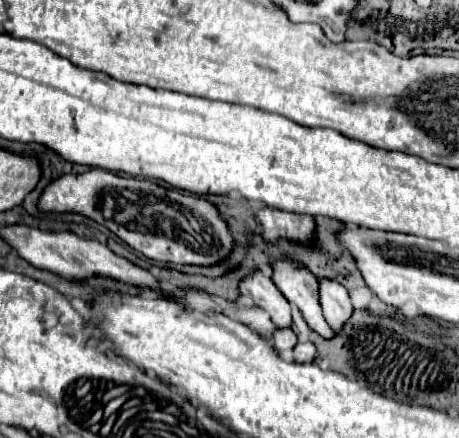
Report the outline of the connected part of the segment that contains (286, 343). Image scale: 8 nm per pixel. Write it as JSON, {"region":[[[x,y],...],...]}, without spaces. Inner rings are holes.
{"region":[[[279,327],[279,329],[273,329],[273,347],[277,351],[289,351],[293,345],[297,343],[297,335],[287,327]]]}

